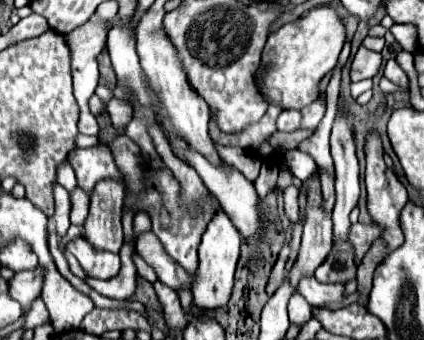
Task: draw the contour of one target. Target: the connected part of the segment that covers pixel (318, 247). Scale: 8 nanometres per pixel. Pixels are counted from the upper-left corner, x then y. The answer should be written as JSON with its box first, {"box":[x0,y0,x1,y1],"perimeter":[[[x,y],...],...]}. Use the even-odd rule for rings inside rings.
{"box":[290,182,332,292],"perimeter":[[[312,182],[310,184],[310,188],[308,188],[308,206],[306,206],[306,220],[304,220],[304,234],[302,234],[302,244],[300,244],[300,252],[298,252],[298,258],[296,258],[296,262],[294,262],[294,266],[292,266],[292,270],[290,270],[290,286],[294,288],[294,292],[296,292],[296,288],[298,288],[298,280],[302,280],[302,276],[314,276],[314,270],[326,260],[326,256],[330,254],[330,250],[332,250],[332,220],[330,220],[330,214],[326,214],[322,208],[320,208],[320,200],[322,200],[322,194],[320,194],[320,182]]]}

